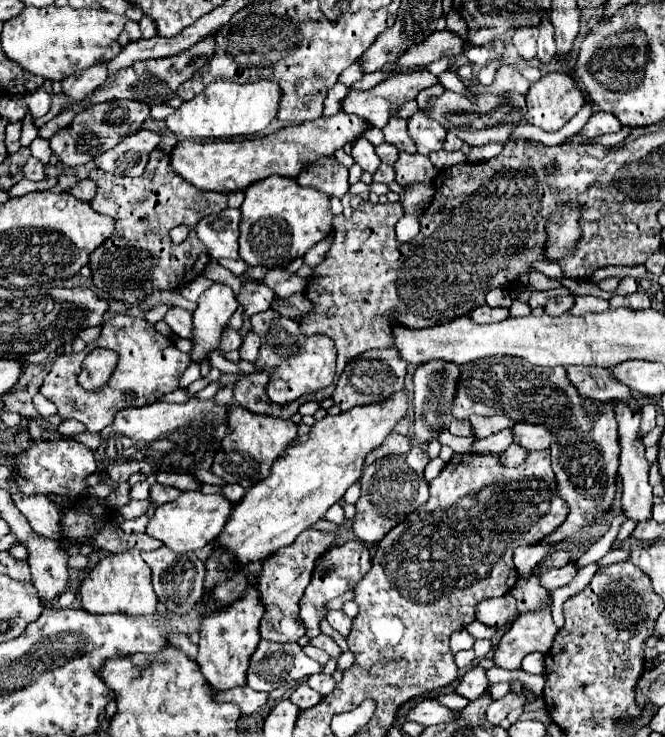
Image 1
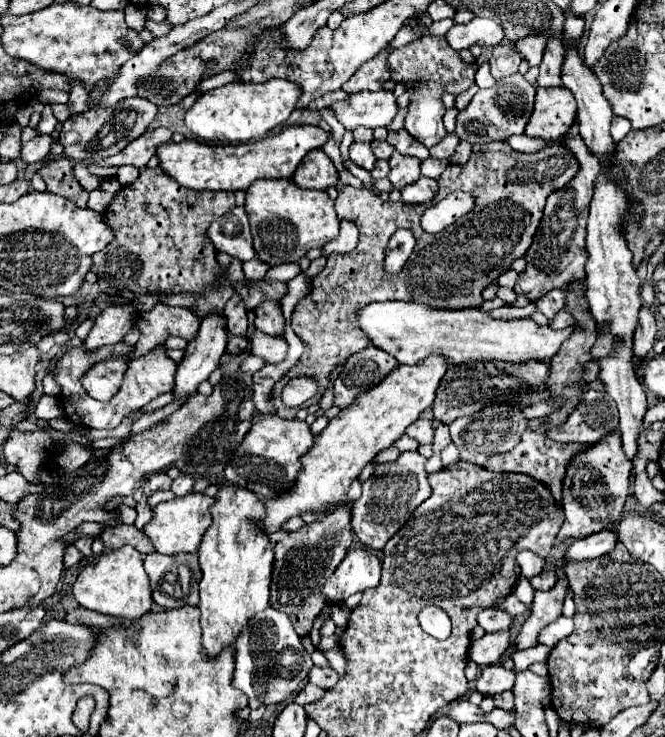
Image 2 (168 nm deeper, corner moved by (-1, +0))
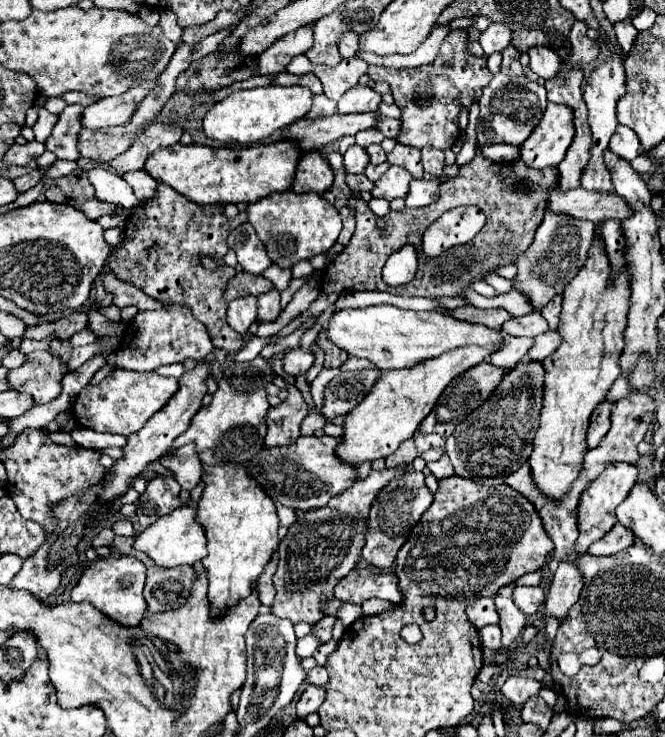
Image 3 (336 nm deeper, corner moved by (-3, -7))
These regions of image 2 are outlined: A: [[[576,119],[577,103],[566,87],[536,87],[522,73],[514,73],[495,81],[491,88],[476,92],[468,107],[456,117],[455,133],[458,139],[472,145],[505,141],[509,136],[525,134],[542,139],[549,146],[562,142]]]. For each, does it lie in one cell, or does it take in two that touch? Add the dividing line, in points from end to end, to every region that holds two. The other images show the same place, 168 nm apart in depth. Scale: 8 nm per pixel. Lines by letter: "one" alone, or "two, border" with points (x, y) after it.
A: two, border (537, 87), (532, 111), (524, 126), (525, 133)

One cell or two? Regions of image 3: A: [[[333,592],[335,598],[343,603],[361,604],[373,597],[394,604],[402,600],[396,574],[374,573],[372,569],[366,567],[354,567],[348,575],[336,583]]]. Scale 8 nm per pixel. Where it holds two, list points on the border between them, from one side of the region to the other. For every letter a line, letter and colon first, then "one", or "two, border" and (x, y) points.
A: one

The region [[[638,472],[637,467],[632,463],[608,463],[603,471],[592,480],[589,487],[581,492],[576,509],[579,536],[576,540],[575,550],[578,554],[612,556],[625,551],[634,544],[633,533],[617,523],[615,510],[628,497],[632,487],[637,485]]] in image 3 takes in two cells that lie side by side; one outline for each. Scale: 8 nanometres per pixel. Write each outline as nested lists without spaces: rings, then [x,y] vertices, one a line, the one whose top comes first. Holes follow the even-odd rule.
[[[608,463],[603,471],[592,480],[589,487],[581,492],[576,509],[579,536],[576,540],[575,550],[578,554],[587,554],[587,549],[592,543],[602,539],[614,528],[617,522],[616,507],[628,497],[632,487],[637,485],[638,472],[637,467],[632,463]]]
[[[616,522],[614,528],[607,535],[604,535],[602,539],[599,539],[588,547],[587,555],[612,556],[621,551],[625,551],[634,542],[635,538],[633,538],[633,533]]]

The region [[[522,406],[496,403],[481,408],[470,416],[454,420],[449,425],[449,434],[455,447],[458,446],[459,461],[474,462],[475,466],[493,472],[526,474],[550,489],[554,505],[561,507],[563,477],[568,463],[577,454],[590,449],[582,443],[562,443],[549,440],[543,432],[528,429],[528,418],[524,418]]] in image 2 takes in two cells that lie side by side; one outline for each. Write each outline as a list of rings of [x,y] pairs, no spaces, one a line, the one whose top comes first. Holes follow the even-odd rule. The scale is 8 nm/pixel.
[[[496,403],[454,420],[449,425],[449,434],[452,443],[460,450],[459,461],[474,462],[475,466],[487,469],[487,461],[491,456],[511,452],[528,429],[529,419],[524,418],[522,410],[522,406]]]
[[[527,429],[523,432],[518,445],[511,452],[491,456],[487,461],[487,470],[493,472],[506,472],[515,474],[526,474],[534,478],[540,484],[546,485],[550,489],[554,498],[554,505],[561,507],[563,477],[566,476],[568,463],[576,457],[577,454],[590,449],[591,445],[582,443],[562,443],[549,440],[543,432]]]

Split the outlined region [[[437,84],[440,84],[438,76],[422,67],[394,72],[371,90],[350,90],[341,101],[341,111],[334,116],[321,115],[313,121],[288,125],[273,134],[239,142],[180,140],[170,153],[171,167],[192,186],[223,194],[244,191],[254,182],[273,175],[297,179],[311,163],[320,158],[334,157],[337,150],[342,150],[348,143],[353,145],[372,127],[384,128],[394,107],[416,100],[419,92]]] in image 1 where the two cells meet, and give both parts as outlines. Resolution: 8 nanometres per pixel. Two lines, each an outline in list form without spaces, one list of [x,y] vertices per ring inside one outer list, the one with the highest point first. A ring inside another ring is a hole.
[[[416,67],[412,71],[402,70],[390,74],[386,80],[380,82],[374,88],[367,91],[350,90],[347,96],[341,101],[341,110],[348,114],[356,114],[362,119],[379,129],[384,128],[390,120],[390,113],[394,107],[402,106],[406,102],[416,100],[417,94],[425,88],[432,88],[439,83],[439,78],[436,74],[429,72],[422,67]]]
[[[339,111],[334,116],[321,115],[313,121],[288,125],[278,132],[263,137],[232,142],[213,140],[197,142],[192,139],[180,140],[171,156],[171,167],[177,175],[201,190],[228,194],[235,190],[244,191],[254,182],[273,175],[296,178],[306,167],[320,158],[334,157],[345,144],[355,143],[372,128],[367,120],[356,114]]]

